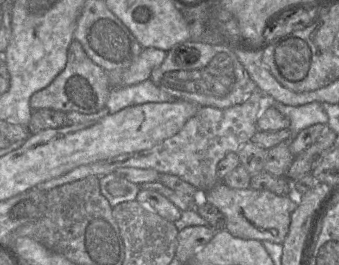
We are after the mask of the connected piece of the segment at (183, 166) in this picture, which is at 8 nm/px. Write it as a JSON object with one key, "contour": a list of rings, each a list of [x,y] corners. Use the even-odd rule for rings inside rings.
{"contour":[[[255,90],[241,104],[229,108],[200,107],[177,134],[150,149],[121,154],[110,159],[79,166],[64,175],[41,182],[34,188],[47,192],[57,186],[78,181],[88,176],[102,177],[113,173],[118,168],[134,167],[154,169],[160,174],[176,175],[196,187],[201,198],[201,193],[207,192],[219,183],[217,165],[226,154],[237,153],[243,145],[252,141],[258,130],[258,117],[265,106],[266,97],[259,90]]]}

